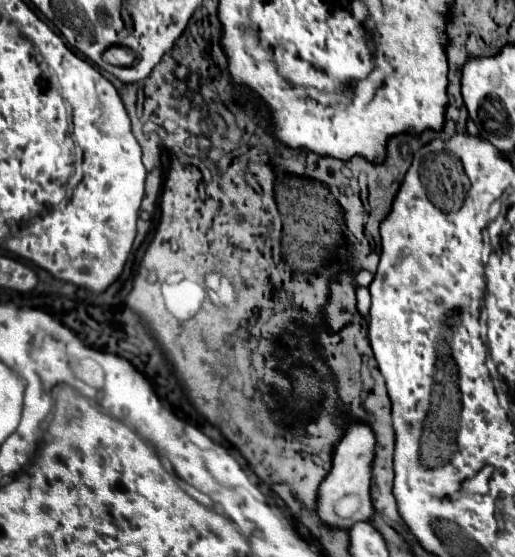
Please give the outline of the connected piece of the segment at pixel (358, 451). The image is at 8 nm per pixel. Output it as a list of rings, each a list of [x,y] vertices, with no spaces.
[[[354,422],[348,426],[346,434],[336,446],[334,458],[332,458],[332,470],[322,480],[320,490],[316,494],[316,514],[320,520],[330,528],[342,528],[350,530],[356,522],[370,520],[374,514],[374,508],[370,506],[370,464],[374,458],[374,432],[364,422]]]

